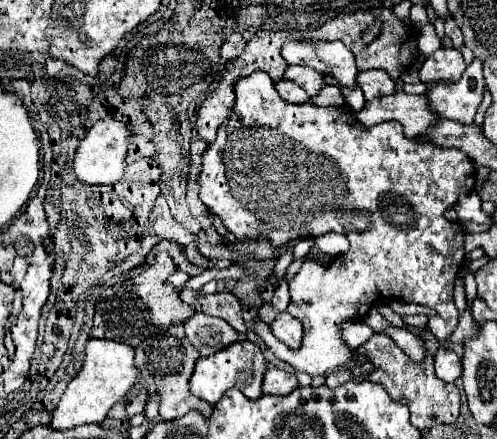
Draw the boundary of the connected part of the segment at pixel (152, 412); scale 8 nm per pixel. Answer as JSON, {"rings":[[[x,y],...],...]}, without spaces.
{"rings":[[[152,394],[152,396],[148,398],[148,402],[146,402],[146,410],[144,410],[144,414],[146,414],[148,422],[152,422],[152,420],[158,418],[158,406],[160,406],[158,400],[160,400],[160,396],[158,396],[158,394]]]}

